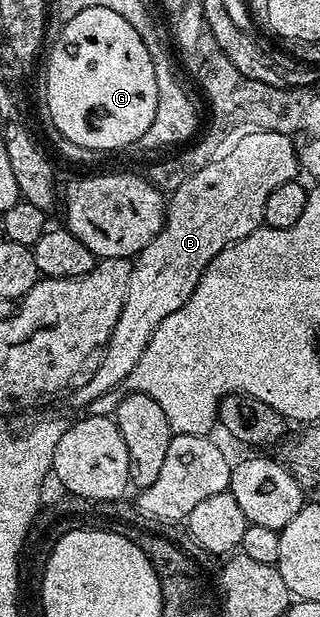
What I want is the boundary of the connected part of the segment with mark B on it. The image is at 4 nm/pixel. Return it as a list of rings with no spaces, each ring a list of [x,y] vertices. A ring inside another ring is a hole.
[[[254,131],[245,134],[229,155],[225,155],[221,159],[214,160],[213,163],[206,165],[200,172],[190,177],[186,184],[182,184],[180,188],[173,191],[166,202],[166,213],[164,216],[164,227],[158,232],[158,236],[154,236],[154,240],[150,240],[150,244],[146,244],[146,248],[142,248],[142,252],[137,254],[132,262],[132,271],[130,272],[130,288],[126,292],[126,300],[122,312],[118,316],[118,324],[114,324],[114,332],[108,340],[108,345],[103,351],[104,359],[100,362],[100,367],[92,374],[89,382],[84,382],[80,386],[80,391],[76,394],[76,402],[80,408],[86,408],[95,398],[103,394],[111,394],[117,388],[116,385],[127,383],[130,372],[134,372],[134,364],[138,364],[142,352],[146,352],[146,344],[150,340],[150,336],[154,336],[154,328],[158,328],[158,324],[162,324],[162,320],[166,320],[166,316],[170,312],[178,312],[178,308],[182,308],[182,304],[186,304],[186,300],[190,300],[190,296],[194,292],[194,288],[198,288],[198,280],[204,274],[204,269],[215,260],[218,255],[223,252],[227,246],[234,245],[238,240],[242,240],[246,236],[250,236],[250,232],[259,230],[264,221],[264,209],[266,208],[266,196],[270,196],[270,192],[274,188],[278,188],[278,184],[286,184],[287,182],[297,181],[298,175],[301,173],[300,159],[296,156],[297,143],[291,137],[282,132],[270,131]]]

